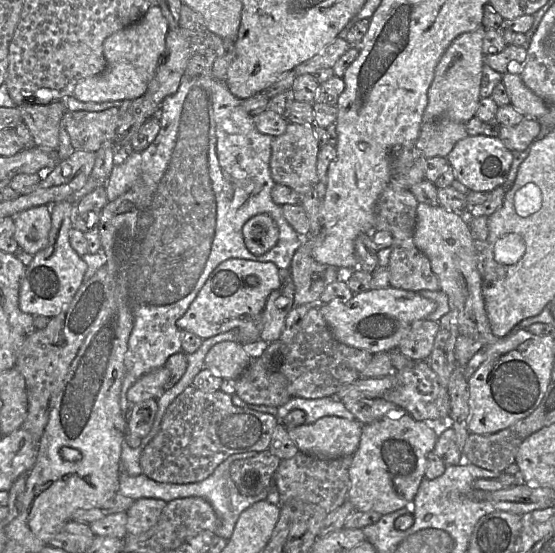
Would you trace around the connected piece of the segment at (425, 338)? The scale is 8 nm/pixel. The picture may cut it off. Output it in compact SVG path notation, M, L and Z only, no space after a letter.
M419 320L412 324L409 333L400 341L398 350L415 361L428 361L432 352L439 322Z

